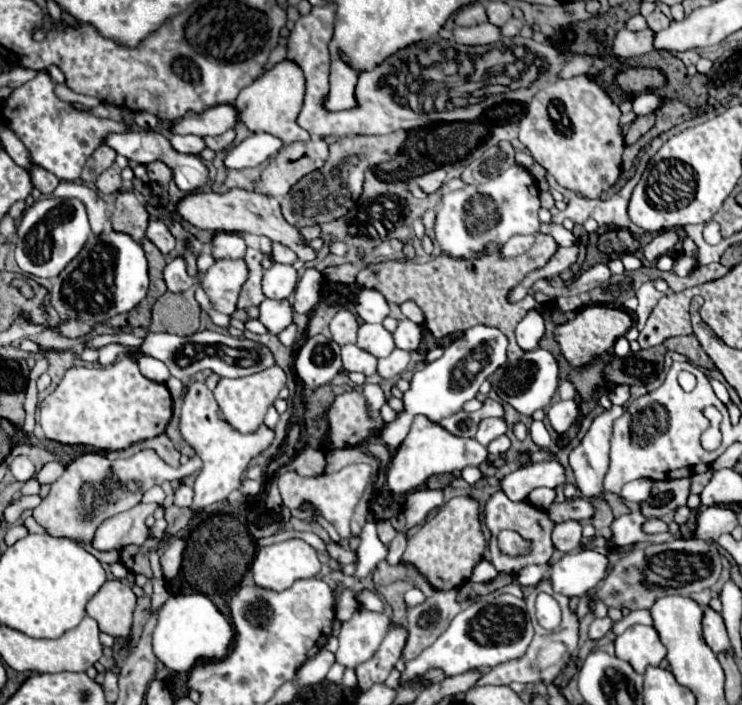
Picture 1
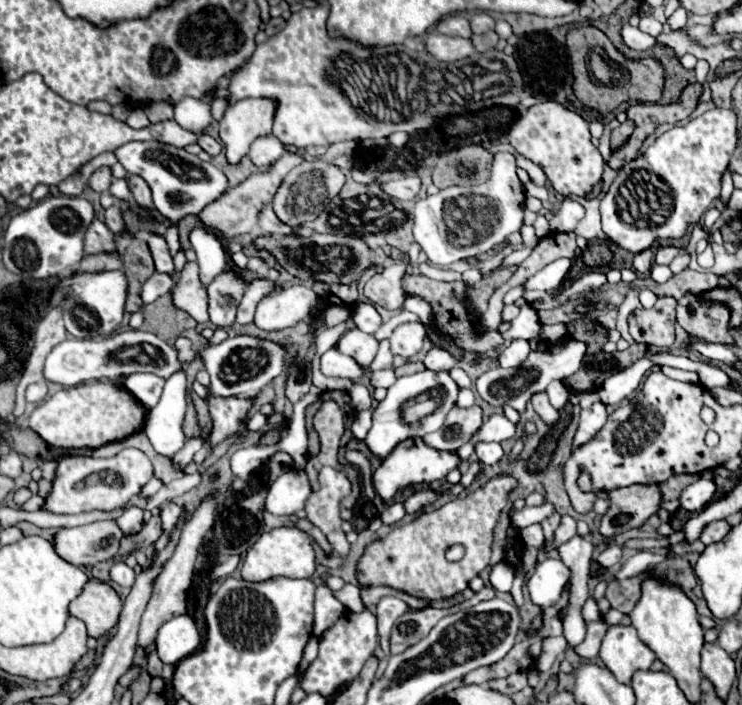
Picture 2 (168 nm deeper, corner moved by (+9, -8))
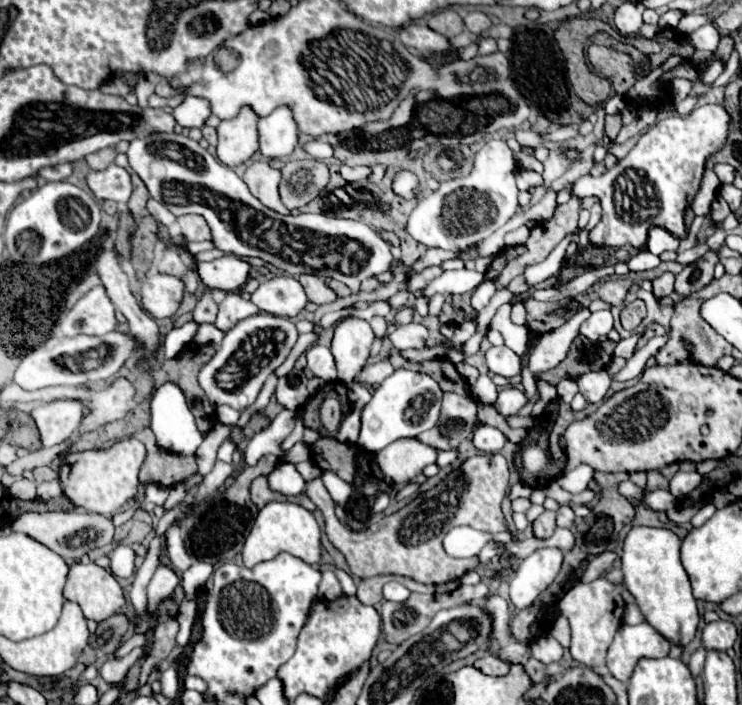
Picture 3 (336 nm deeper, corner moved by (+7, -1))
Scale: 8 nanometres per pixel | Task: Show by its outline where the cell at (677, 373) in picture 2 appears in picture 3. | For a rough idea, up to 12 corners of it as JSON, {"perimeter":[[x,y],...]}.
{"perimeter":[[633,337],[620,339],[616,345],[614,356],[630,359],[637,342]]}

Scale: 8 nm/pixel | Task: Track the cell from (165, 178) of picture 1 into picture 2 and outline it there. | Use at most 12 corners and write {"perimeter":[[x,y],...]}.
{"perimeter":[[129,176],[127,184],[137,206],[151,210],[151,192],[145,180]]}

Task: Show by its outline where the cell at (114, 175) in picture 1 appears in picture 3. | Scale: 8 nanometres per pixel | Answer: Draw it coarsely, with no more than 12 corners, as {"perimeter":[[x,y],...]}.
{"perimeter":[[113,147],[87,155],[91,169],[107,169],[113,163]]}

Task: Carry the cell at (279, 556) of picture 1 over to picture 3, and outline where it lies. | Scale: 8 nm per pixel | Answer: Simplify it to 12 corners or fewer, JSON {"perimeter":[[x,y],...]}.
{"perimeter":[[267,503],[243,565],[279,553],[319,563],[321,531],[307,509]]}

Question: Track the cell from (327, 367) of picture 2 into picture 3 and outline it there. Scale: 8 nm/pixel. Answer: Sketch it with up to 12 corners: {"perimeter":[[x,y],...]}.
{"perimeter":[[323,345],[307,351],[307,365],[323,381],[337,377],[335,357]]}

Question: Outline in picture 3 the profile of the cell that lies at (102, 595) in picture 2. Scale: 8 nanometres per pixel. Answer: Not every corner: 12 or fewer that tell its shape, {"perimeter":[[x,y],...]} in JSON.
{"perimeter":[[95,563],[71,565],[63,595],[97,623],[125,603]]}

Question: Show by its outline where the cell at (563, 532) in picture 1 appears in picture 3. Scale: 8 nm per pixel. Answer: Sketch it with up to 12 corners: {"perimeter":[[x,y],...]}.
{"perimeter":[[559,507],[557,527],[571,527],[575,513],[571,507]]}

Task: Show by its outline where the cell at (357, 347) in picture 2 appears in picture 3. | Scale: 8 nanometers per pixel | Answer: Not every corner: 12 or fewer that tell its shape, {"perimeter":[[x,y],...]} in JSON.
{"perimeter":[[363,319],[335,325],[337,377],[351,385],[367,365],[375,333]]}

